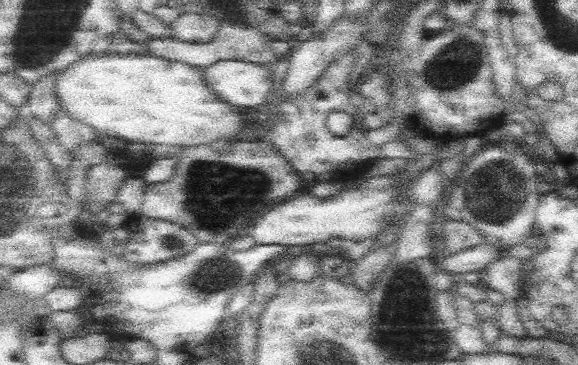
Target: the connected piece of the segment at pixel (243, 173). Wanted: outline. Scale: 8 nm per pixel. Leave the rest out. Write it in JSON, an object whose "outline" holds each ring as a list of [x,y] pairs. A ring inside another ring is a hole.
{"outline":[[[239,141],[227,153],[215,153],[209,145],[193,147],[183,153],[173,179],[145,186],[141,212],[149,219],[162,219],[191,230],[200,243],[228,244],[230,239],[247,236],[259,218],[299,189],[299,174],[269,141]]]}

